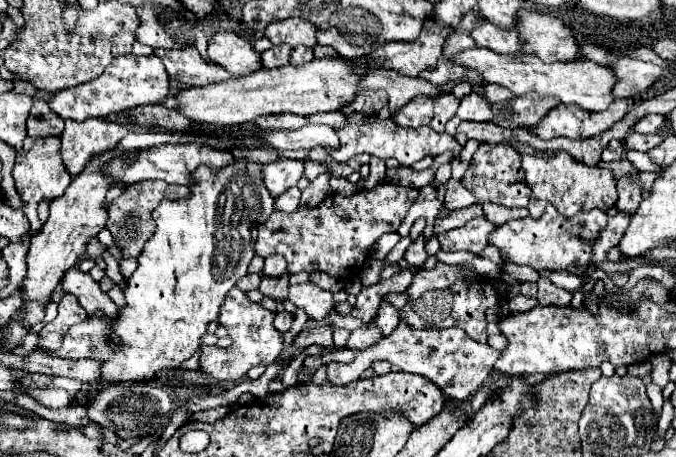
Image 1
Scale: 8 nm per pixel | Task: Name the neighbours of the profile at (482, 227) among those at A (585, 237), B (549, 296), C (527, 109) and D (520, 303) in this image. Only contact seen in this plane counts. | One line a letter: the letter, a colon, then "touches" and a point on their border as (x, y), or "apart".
A: touches (489, 235)
B: apart
C: apart
D: apart

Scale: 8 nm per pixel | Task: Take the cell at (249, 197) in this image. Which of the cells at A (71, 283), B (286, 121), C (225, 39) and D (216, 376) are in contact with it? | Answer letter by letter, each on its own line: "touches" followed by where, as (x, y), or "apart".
A: touches (105, 318)
B: apart
C: apart
D: touches (223, 302)

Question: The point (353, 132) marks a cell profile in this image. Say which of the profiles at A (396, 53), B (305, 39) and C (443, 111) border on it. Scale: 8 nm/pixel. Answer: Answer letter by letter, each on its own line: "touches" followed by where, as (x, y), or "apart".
A: apart
B: apart
C: touches (435, 130)

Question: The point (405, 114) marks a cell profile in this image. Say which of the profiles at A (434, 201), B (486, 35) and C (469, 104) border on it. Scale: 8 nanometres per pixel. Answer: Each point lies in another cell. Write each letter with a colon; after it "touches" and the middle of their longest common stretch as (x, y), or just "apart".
A: apart
B: apart
C: apart

